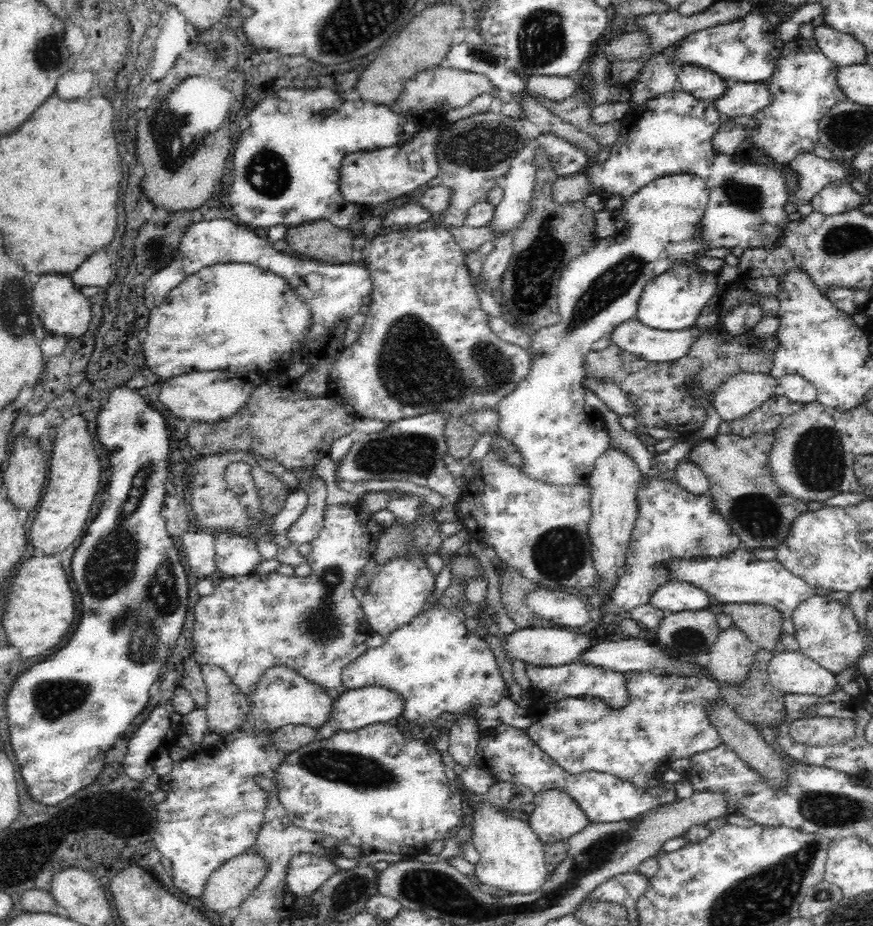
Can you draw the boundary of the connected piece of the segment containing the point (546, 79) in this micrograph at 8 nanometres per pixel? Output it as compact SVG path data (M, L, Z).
M530 75L525 79L532 91L552 103L563 102L579 85L577 77Z

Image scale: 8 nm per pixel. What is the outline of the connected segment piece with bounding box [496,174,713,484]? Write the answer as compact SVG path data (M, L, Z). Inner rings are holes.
M671 174L653 180L651 183L645 184L640 190L634 192L633 195L627 196L623 205L617 211L612 212L614 220L617 220L619 223L618 230L612 236L603 239L599 238L589 252L576 256L576 258L572 258L572 260L561 269L560 277L557 278L557 301L561 322L559 324L554 324L553 326L538 328L536 334L530 335L532 342L526 351L531 353L531 371L525 376L524 380L522 380L522 383L519 383L517 388L496 406L500 417L500 437L503 437L505 440L516 446L516 450L520 452L520 456L522 456L522 466L520 467L522 467L531 477L554 484L587 484L587 476L592 470L594 461L599 459L604 452L610 450L610 433L603 422L603 417L597 414L596 411L593 411L592 408L589 408L586 405L586 402L584 402L584 395L587 391L583 387L583 380L586 376L584 364L587 352L592 350L592 344L594 344L596 340L610 336L610 334L614 333L616 328L620 327L620 324L625 324L628 320L633 320L637 317L640 297L646 284L652 278L664 275L665 272L672 271L677 267L697 266L702 258L706 258L706 252L710 252L710 250L713 249L709 248L707 240L704 240L703 218L706 207L708 206L708 200L708 185L698 176Z

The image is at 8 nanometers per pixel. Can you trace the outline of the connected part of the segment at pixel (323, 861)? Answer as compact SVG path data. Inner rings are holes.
M312 854L296 856L288 868L287 887L296 897L310 897L324 881L340 871L332 858Z

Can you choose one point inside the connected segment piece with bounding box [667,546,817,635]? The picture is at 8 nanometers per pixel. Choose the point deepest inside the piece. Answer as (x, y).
(742, 578)

